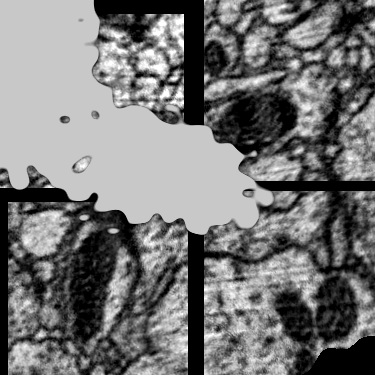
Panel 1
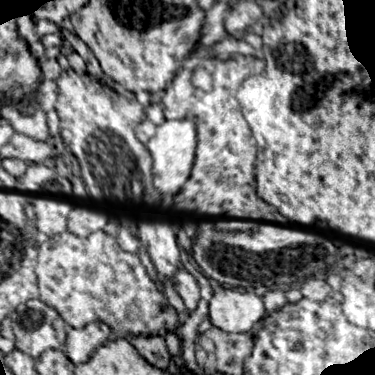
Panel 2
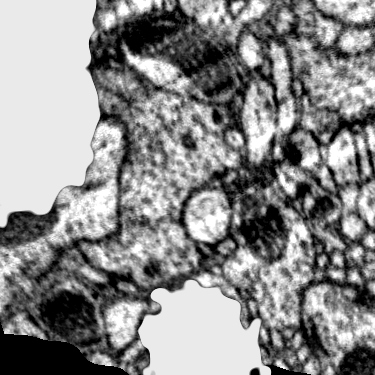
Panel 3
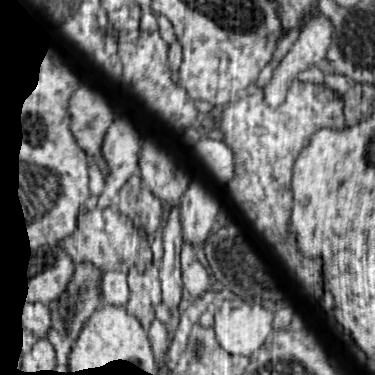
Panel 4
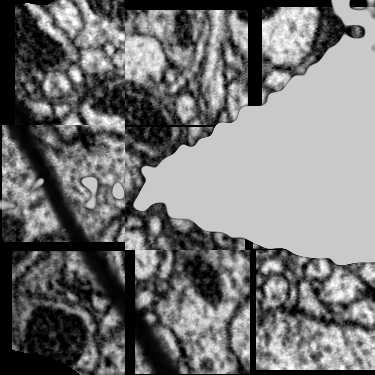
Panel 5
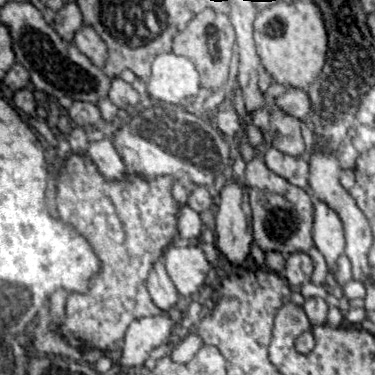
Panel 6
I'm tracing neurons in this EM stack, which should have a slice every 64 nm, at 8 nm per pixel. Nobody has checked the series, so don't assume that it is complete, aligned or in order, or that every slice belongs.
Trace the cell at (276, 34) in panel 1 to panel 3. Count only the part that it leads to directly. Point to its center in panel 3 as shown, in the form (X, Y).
(354, 256)

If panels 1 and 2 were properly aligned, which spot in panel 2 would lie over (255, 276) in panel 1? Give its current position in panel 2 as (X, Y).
(268, 136)

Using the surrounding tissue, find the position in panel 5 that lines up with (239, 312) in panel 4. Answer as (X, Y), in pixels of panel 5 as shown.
(144, 72)

